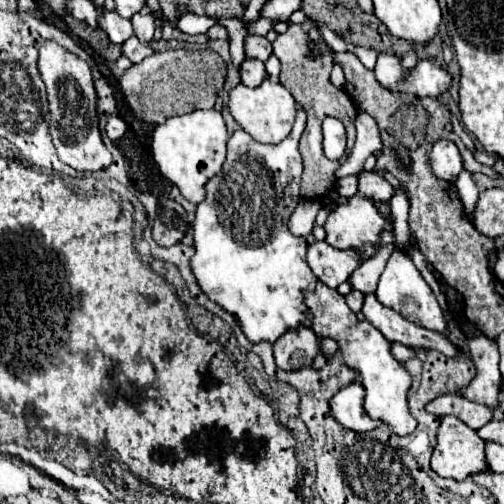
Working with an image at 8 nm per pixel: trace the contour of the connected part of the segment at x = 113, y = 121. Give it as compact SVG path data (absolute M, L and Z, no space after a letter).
M110 115L108 121L106 121L106 135L108 135L108 139L116 141L116 139L120 139L124 135L124 131L126 131L126 123L120 117Z

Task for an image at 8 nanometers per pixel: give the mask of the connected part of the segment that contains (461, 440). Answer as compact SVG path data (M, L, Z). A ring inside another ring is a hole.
M442 417L430 465L440 477L456 481L466 479L470 473L482 473L486 471L484 441L458 417Z

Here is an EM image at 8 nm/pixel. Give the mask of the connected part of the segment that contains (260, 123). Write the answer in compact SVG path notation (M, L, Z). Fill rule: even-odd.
M264 79L258 87L246 87L246 85L236 85L230 91L230 101L228 101L232 117L240 123L240 127L252 135L252 139L260 143L278 143L288 137L294 117L296 117L296 101L294 97L286 91L286 87L278 81Z

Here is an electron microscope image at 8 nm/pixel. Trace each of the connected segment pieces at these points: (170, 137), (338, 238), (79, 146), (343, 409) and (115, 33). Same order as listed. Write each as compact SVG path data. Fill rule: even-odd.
M192 111L188 115L170 117L164 125L154 127L152 157L160 167L160 173L170 179L190 203L202 203L206 199L206 183L222 171L226 143L226 123L218 111Z
M354 195L348 199L348 203L336 205L334 209L330 209L324 229L326 229L324 241L328 245L332 245L336 249L354 249L360 253L362 261L368 261L382 247L382 231L394 231L394 219L392 219L392 215L390 217L382 215L378 205L372 199Z
M46 41L40 47L38 59L40 75L48 89L48 107L50 107L50 135L58 157L62 163L74 167L80 173L96 173L106 169L112 163L110 151L104 147L98 131L98 113L96 113L96 91L92 85L90 67L86 61L64 51L60 45Z
M354 381L352 385L340 389L332 399L330 399L330 413L332 417L346 429L352 429L356 433L366 433L376 429L382 421L370 419L362 411L362 397L364 389L362 383Z
M100 11L100 19L102 19L102 29L106 31L106 35L110 37L112 43L122 45L126 39L130 39L130 37L134 35L134 29L132 29L130 19L120 17L118 13L106 11L106 13L102 15L102 11Z

